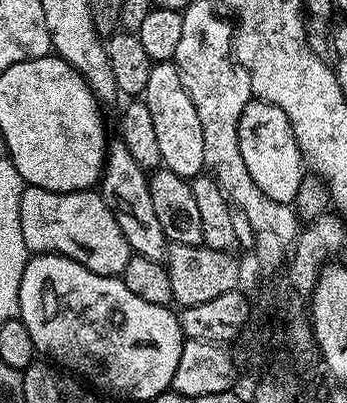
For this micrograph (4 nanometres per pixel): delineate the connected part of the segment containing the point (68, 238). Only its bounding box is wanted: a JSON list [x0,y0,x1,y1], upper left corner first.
[19,185,131,277]

